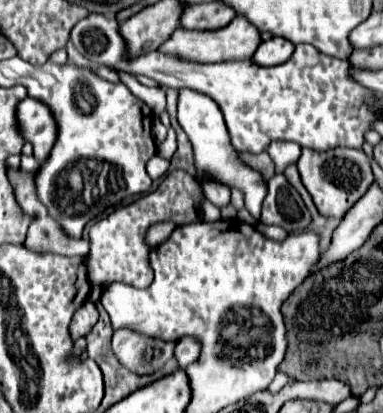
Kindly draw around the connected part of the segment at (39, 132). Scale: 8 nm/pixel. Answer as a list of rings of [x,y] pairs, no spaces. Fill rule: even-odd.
[[[26,97],[18,105],[18,123],[26,141],[34,145],[36,159],[44,163],[46,155],[50,155],[50,147],[54,147],[58,131],[52,111],[46,105],[42,105],[42,101]]]

